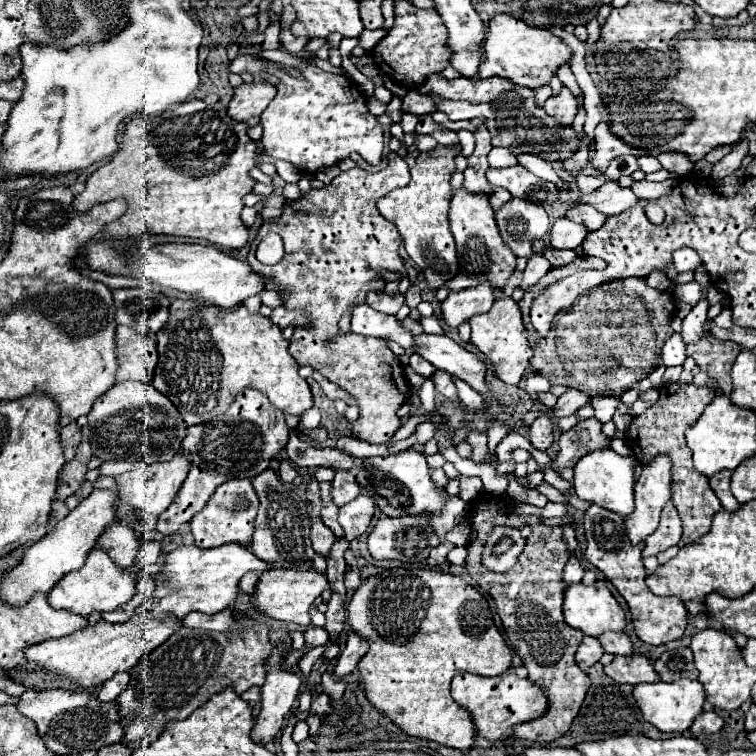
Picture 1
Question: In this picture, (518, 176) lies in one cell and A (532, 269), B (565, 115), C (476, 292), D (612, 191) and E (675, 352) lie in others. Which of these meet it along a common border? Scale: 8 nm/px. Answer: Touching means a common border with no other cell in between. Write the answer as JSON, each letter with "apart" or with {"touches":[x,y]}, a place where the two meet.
{"A":"apart","B":"apart","C":"apart","D":"apart","E":"apart"}

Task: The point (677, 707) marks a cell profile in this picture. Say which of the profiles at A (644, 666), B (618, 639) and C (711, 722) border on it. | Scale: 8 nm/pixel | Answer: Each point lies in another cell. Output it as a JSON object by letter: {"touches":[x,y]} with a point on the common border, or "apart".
{"A":{"touches":[646,682]},"B":"apart","C":{"touches":[696,717]}}

